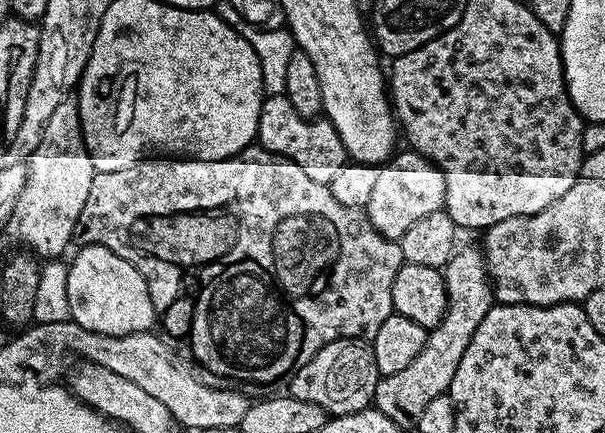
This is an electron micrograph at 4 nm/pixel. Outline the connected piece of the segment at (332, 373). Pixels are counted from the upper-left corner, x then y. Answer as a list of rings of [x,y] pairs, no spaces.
[[[351,336],[322,346],[322,350],[318,350],[318,354],[314,354],[306,366],[296,371],[286,385],[286,392],[294,398],[302,398],[302,402],[322,406],[329,417],[345,416],[373,407],[380,378],[371,343],[367,339]]]

